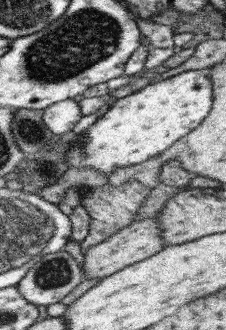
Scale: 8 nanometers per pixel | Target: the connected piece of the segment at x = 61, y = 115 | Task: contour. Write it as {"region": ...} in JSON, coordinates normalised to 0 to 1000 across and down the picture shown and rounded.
{"region":[[[323,297],[230,312],[186,333],[190,376],[226,406],[265,415],[288,403],[319,400],[319,388],[363,352],[350,315]]]}

